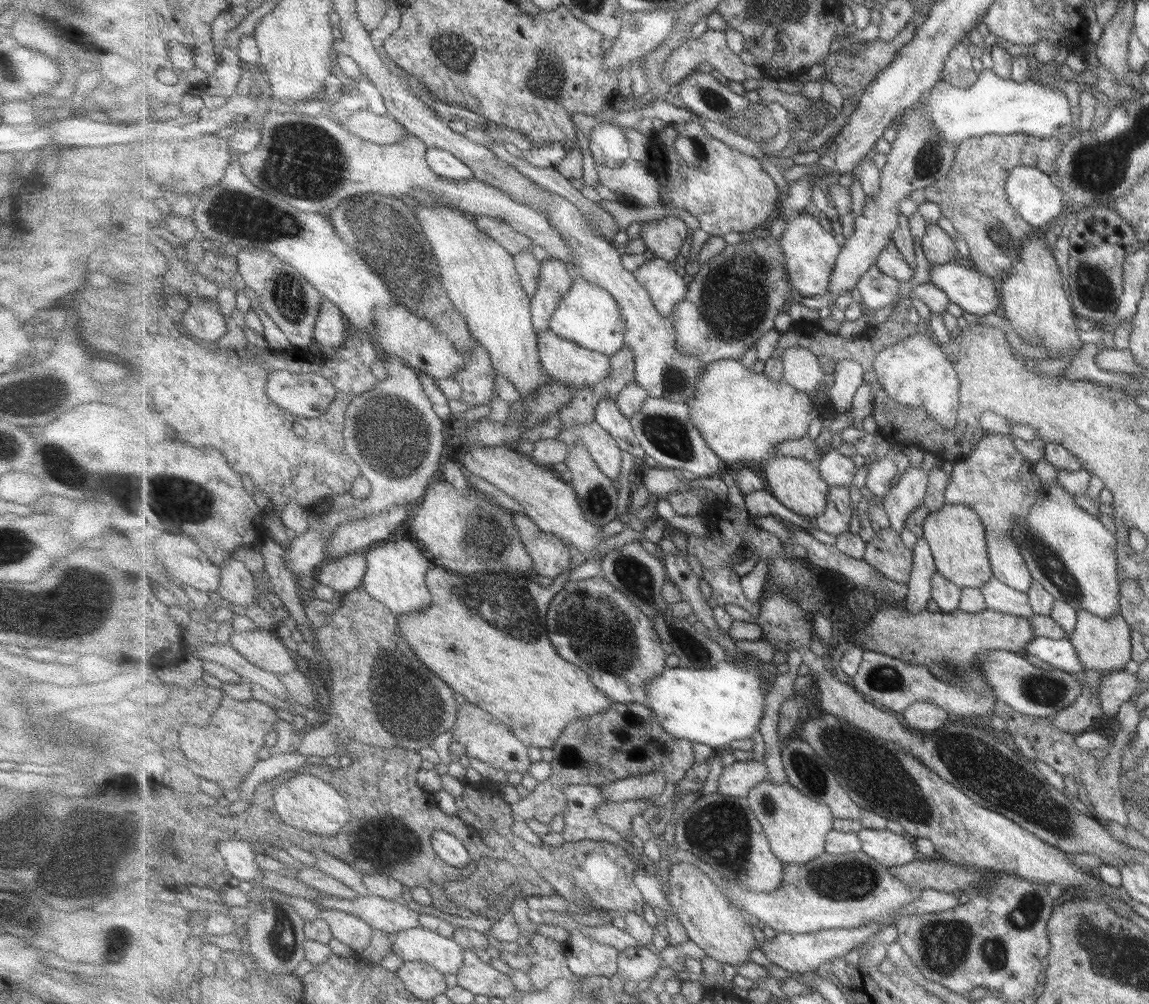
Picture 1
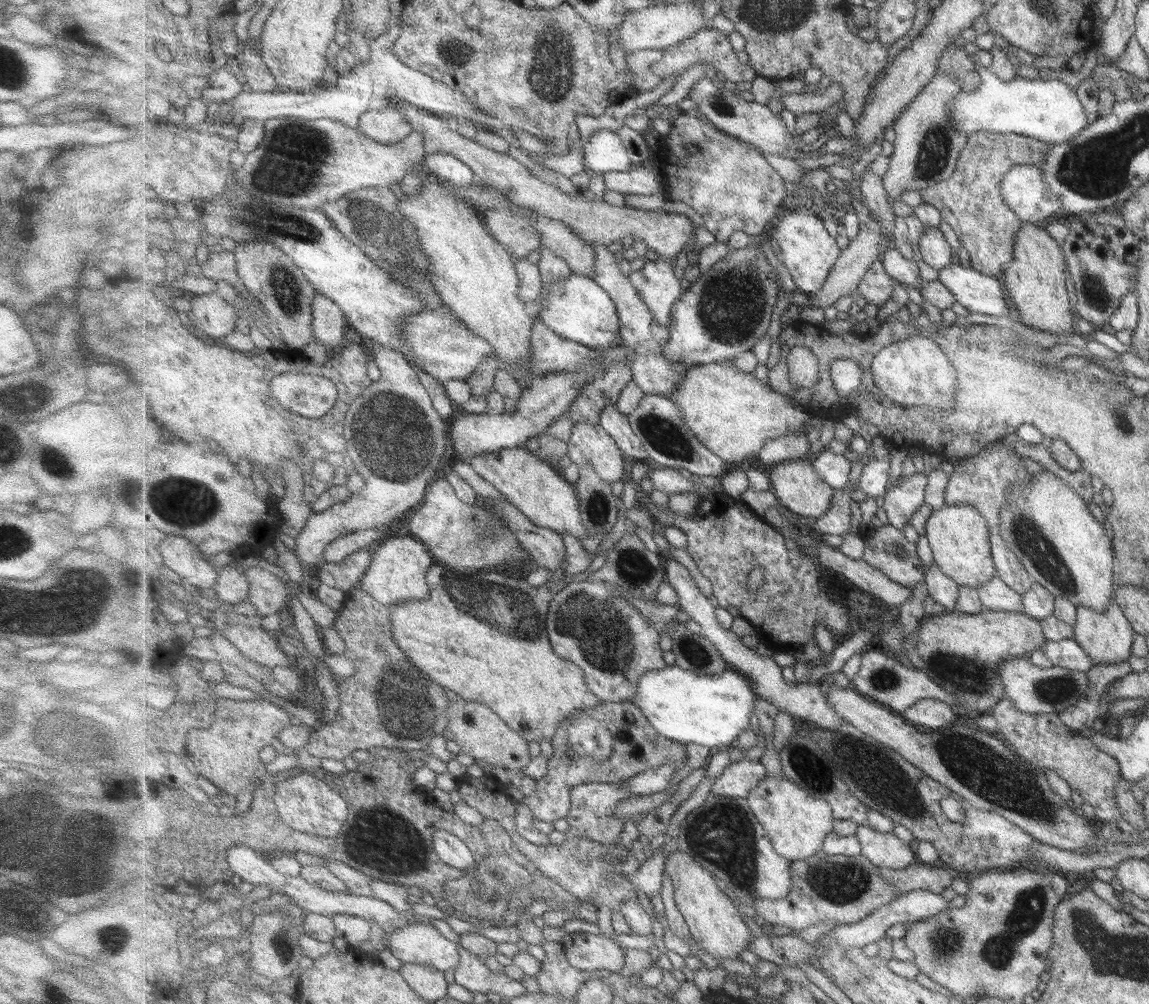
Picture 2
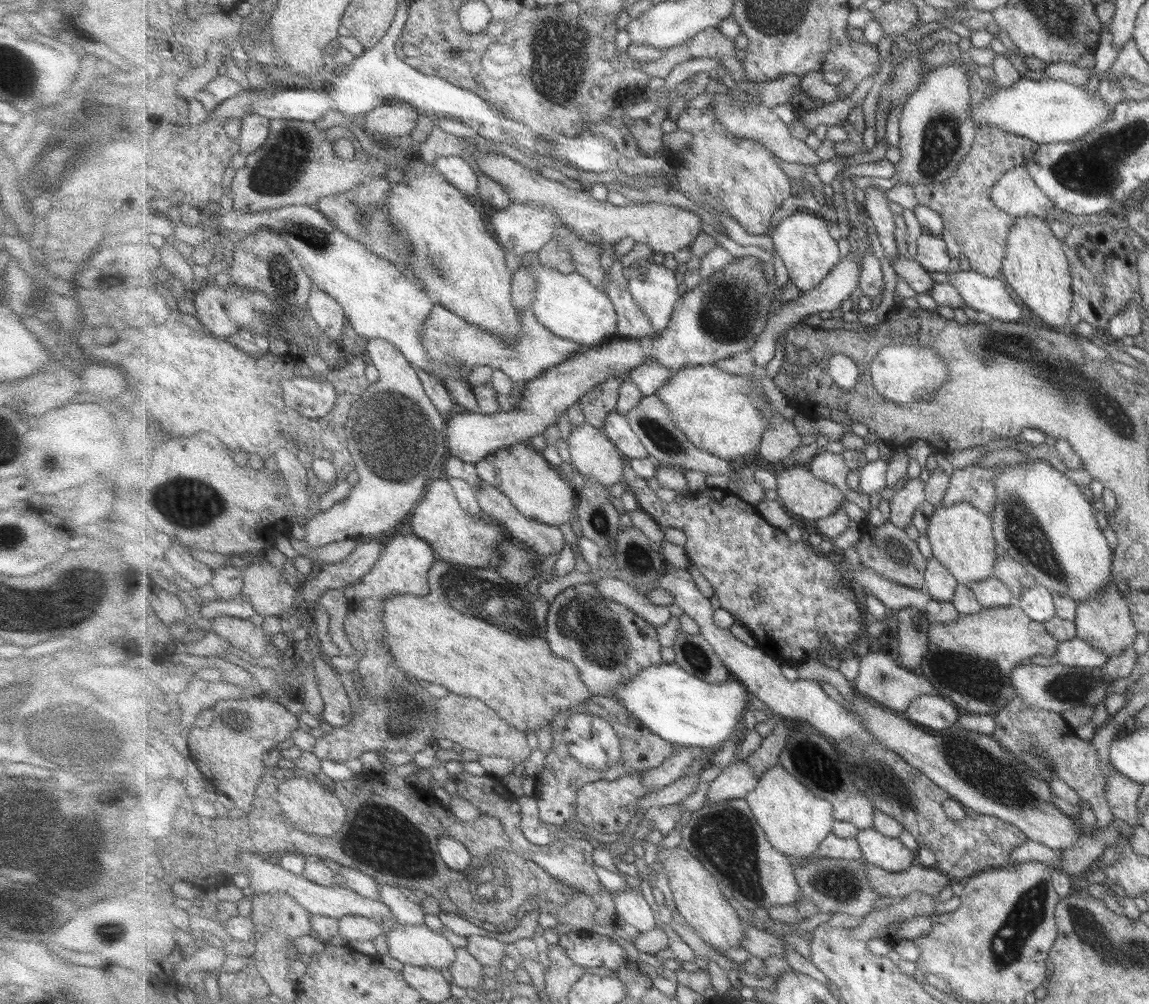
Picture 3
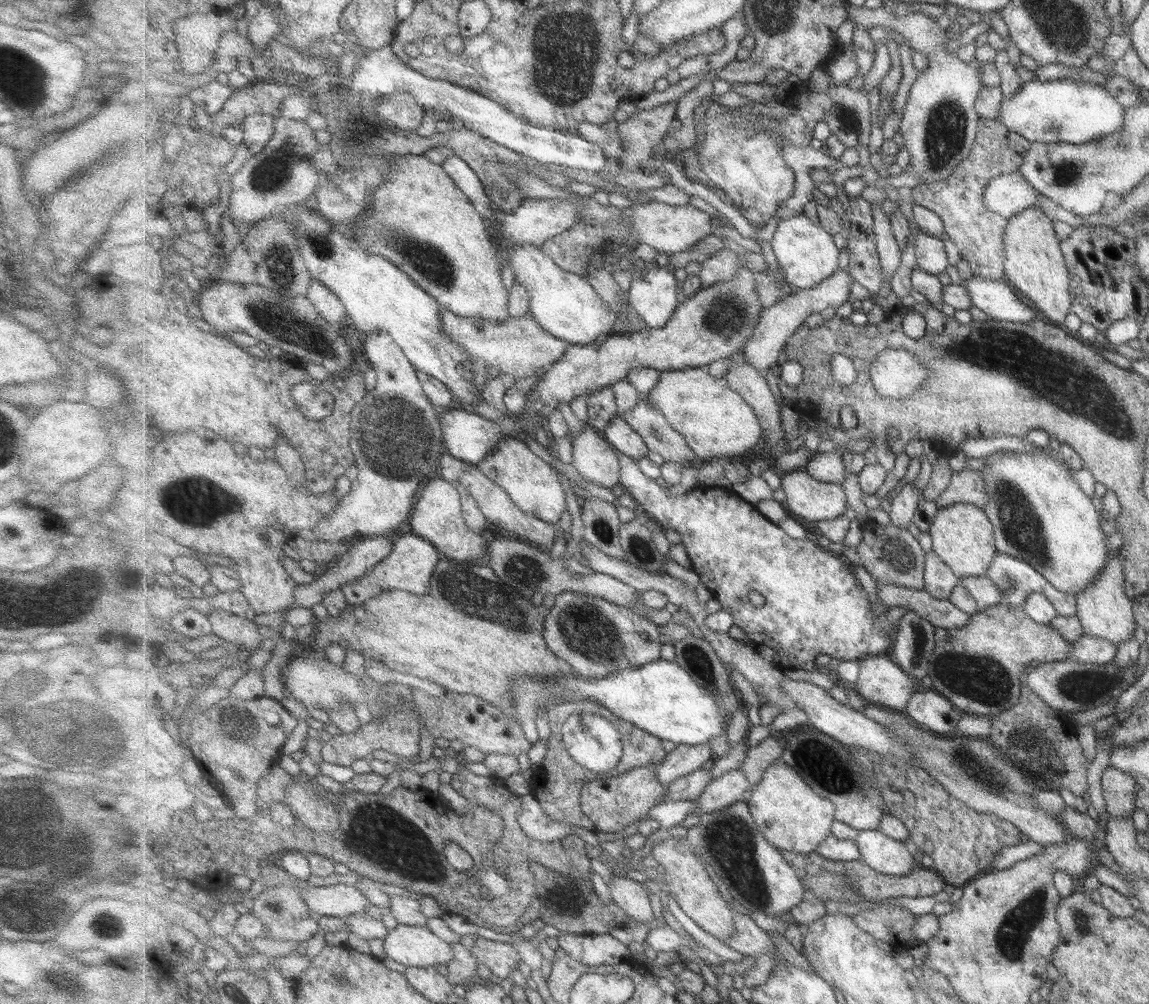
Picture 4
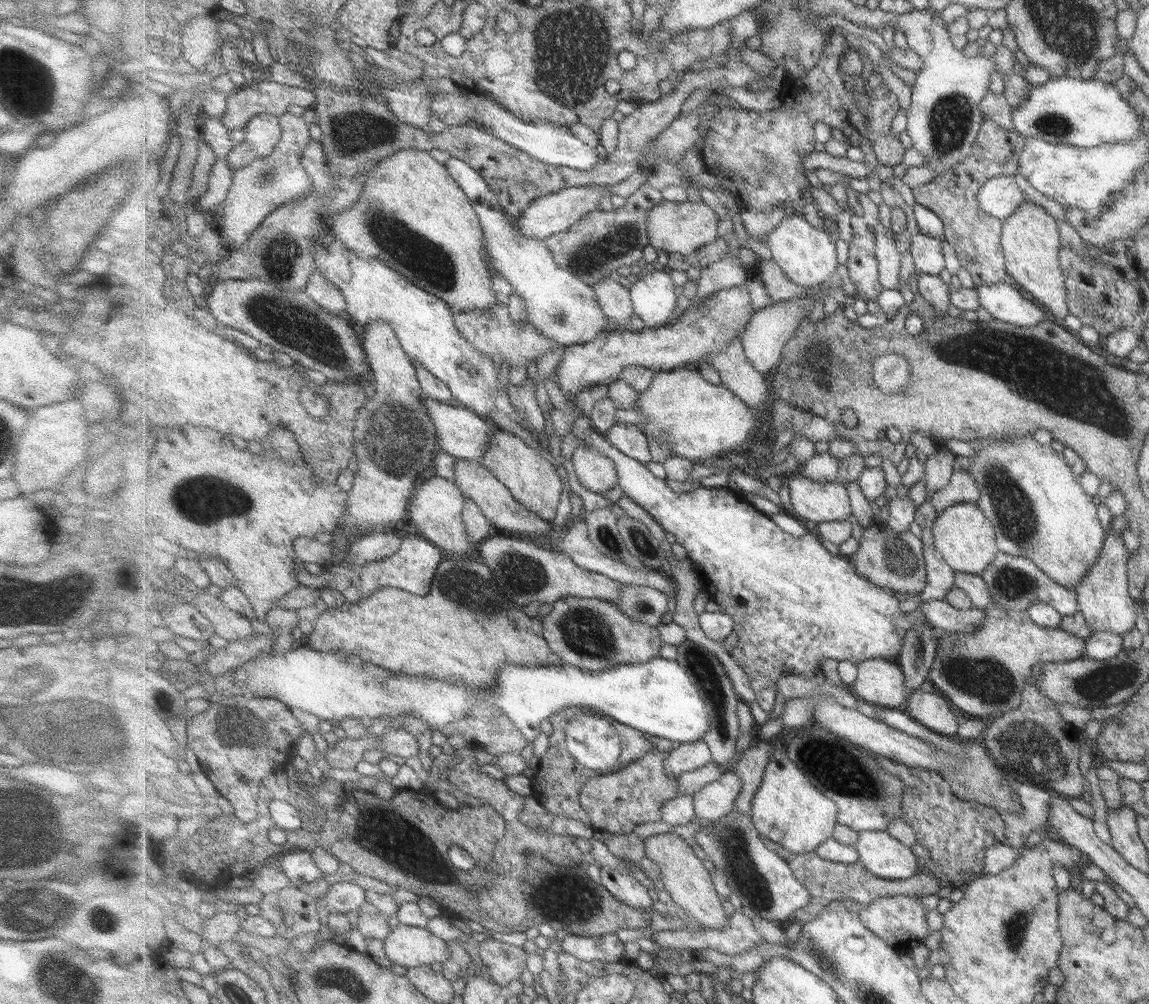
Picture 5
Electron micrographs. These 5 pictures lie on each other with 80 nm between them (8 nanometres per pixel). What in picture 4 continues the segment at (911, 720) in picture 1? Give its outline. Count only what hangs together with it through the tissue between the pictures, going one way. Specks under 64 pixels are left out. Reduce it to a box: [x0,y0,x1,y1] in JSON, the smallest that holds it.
[904,689,964,736]

